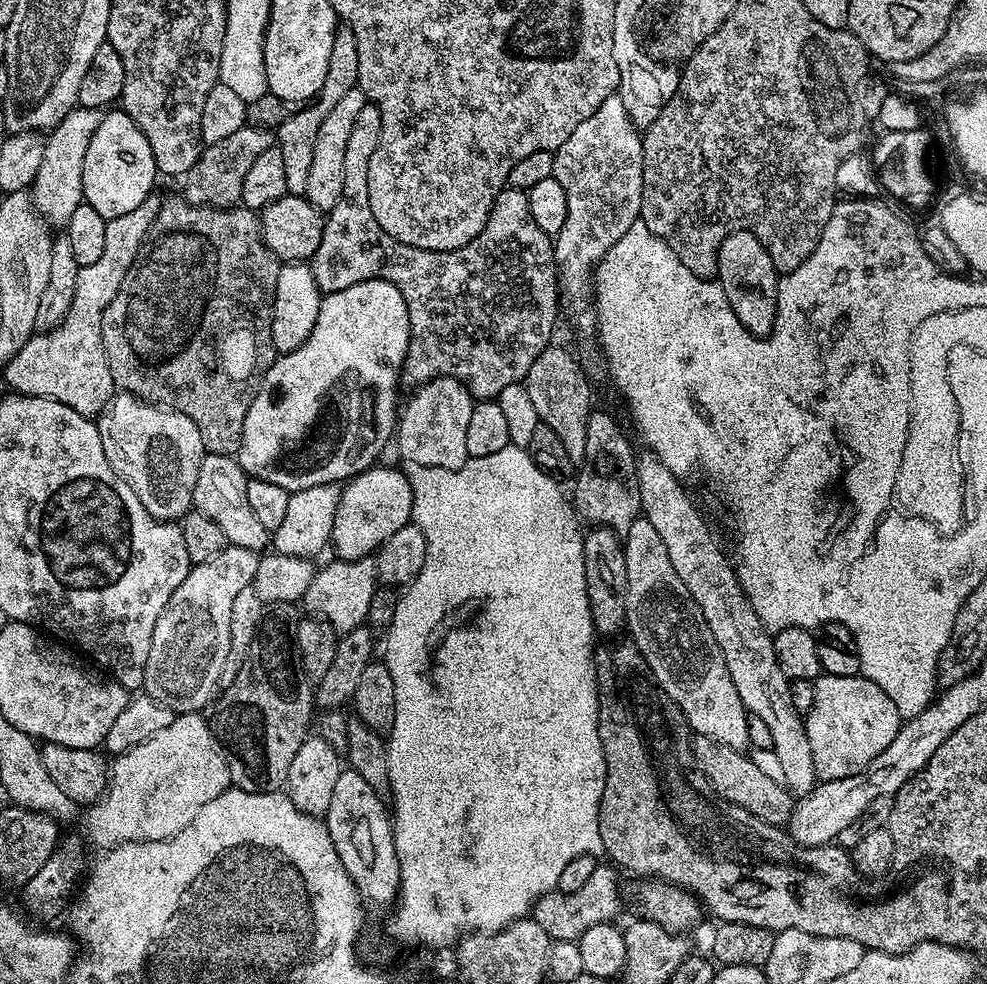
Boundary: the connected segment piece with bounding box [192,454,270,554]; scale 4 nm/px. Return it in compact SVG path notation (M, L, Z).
M205 455L204 461L198 466L198 482L194 482L192 508L206 514L210 522L215 522L231 547L245 548L260 554L269 547L270 534L266 526L262 526L261 520L255 516L250 502L246 499L246 486L249 479L235 456Z

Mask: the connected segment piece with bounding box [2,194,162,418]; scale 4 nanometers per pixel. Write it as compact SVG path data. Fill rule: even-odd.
M150 195L142 206L138 206L138 210L130 210L130 214L122 214L122 218L108 221L106 246L98 262L90 262L90 266L80 269L74 302L64 321L49 332L33 334L26 346L22 346L22 350L18 350L18 354L3 365L4 380L12 387L9 389L13 393L49 396L89 418L99 417L105 406L112 402L114 385L102 342L102 318L106 314L106 306L114 302L114 294L118 294L122 278L126 278L140 247L152 231L152 223L162 207L161 197L158 196Z

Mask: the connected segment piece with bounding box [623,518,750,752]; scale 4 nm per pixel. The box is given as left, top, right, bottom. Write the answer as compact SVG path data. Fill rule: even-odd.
M646 519L635 520L630 530L623 537L626 554L626 632L631 643L643 654L652 672L652 679L660 685L660 689L680 708L680 713L688 719L688 726L696 736L705 736L719 744L730 746L736 752L744 752L749 747L748 718L742 698L738 698L738 690L734 690L734 681L730 678L730 670L726 670L726 658L722 658L722 650L718 650L718 642L714 642L714 634L710 634L710 626L706 626L706 618L702 618L702 610L698 610L698 602L690 598L690 590L670 563L670 554L666 550L658 530L650 526Z

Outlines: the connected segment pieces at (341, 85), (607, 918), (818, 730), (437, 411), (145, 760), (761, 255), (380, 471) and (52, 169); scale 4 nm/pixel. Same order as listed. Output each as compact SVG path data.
M347 26L337 27L334 34L334 50L330 50L330 66L326 66L326 82L322 82L322 90L307 106L289 111L286 122L275 129L274 144L282 150L284 171L286 174L286 190L290 196L306 197L306 185L310 174L310 165L314 155L314 142L318 139L318 130L344 95L358 85L358 41L354 39L354 30Z
M597 866L594 874L590 874L587 880L579 890L573 892L562 892L553 890L546 893L542 898L536 900L532 908L530 918L546 930L546 934L553 942L557 940L579 940L580 935L590 926L607 924L615 921L616 915L620 912L620 880L617 869L612 866Z
M862 674L852 677L834 677L821 675L820 679L815 681L814 706L804 716L804 729L806 738L810 738L810 754L814 754L814 768L816 775L821 781L841 780L847 776L853 776L861 772L898 734L902 723L902 714L890 698L886 698L883 690L878 690L874 682L870 682Z
M439 376L428 384L419 385L408 400L400 424L394 428L394 444L400 447L408 464L435 468L460 468L470 458L466 450L466 429L474 403L462 382L449 376Z
M182 712L176 715L174 722L158 734L150 734L146 742L138 742L130 750L119 753L111 761L108 773L108 785L104 795L87 809L84 816L84 832L100 847L100 850L114 848L118 844L130 844L137 840L169 840L177 836L194 818L206 802L214 802L218 794L227 792L232 779L228 769L228 758L220 746L213 725L203 720L200 712Z
M749 232L730 234L718 250L716 271L720 289L726 294L726 302L730 302L730 310L738 314L738 322L746 326L748 335L757 338L771 336L776 321L780 276L766 246L762 246L762 242L758 242L758 238Z
M373 466L367 472L357 472L342 488L342 496L348 500L376 500L376 504L348 504L341 503L339 510L334 514L334 526L330 537L331 547L336 547L335 555L341 560L367 560L375 553L390 534L402 530L412 519L412 491L407 475L396 468L380 468Z
M74 107L58 126L47 133L44 140L42 166L38 166L36 181L32 183L30 195L40 215L49 225L67 225L70 214L78 210L84 199L82 191L82 162L86 158L86 146L90 146L90 138L94 138L94 130L98 130L100 117L99 108Z

